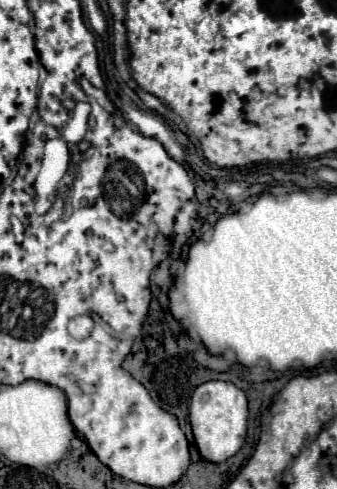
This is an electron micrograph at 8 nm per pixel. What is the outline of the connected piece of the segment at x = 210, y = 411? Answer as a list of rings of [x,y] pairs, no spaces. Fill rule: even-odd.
[[[206,381],[196,387],[190,401],[190,425],[200,455],[212,463],[222,463],[236,455],[246,439],[248,401],[242,389],[226,381]]]

